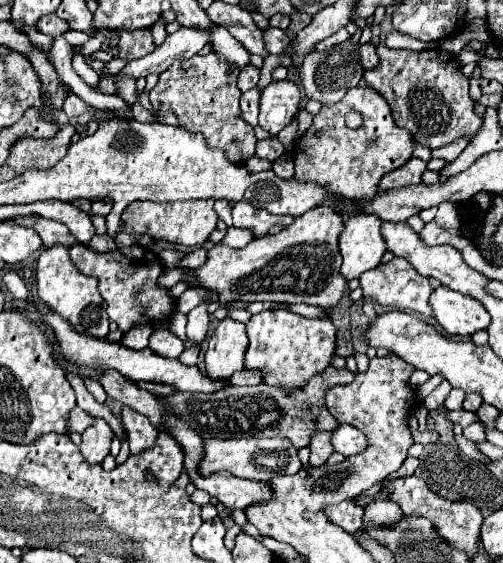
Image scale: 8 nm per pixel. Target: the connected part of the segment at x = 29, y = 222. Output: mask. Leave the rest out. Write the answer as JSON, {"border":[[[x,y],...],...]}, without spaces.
{"border":[[[16,217],[16,223],[22,227],[34,229],[42,237],[42,243],[46,249],[50,249],[54,245],[64,245],[68,249],[74,265],[84,275],[98,279],[100,295],[104,297],[104,301],[108,305],[106,313],[108,313],[110,321],[114,321],[122,333],[130,331],[134,325],[140,325],[140,323],[160,325],[160,323],[170,321],[170,317],[176,309],[176,301],[170,295],[170,289],[166,289],[158,283],[158,277],[162,275],[162,263],[152,251],[148,251],[140,245],[132,245],[132,247],[122,247],[122,249],[108,251],[108,253],[96,253],[90,247],[78,243],[66,225],[60,225],[56,221],[48,221],[44,217]]]}

